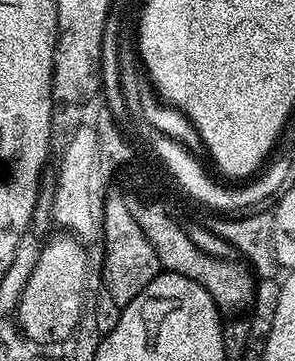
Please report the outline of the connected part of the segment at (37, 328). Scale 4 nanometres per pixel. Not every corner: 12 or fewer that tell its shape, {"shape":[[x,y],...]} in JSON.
{"shape":[[46,240],[16,312],[34,343],[67,342],[88,303],[90,259]]}

